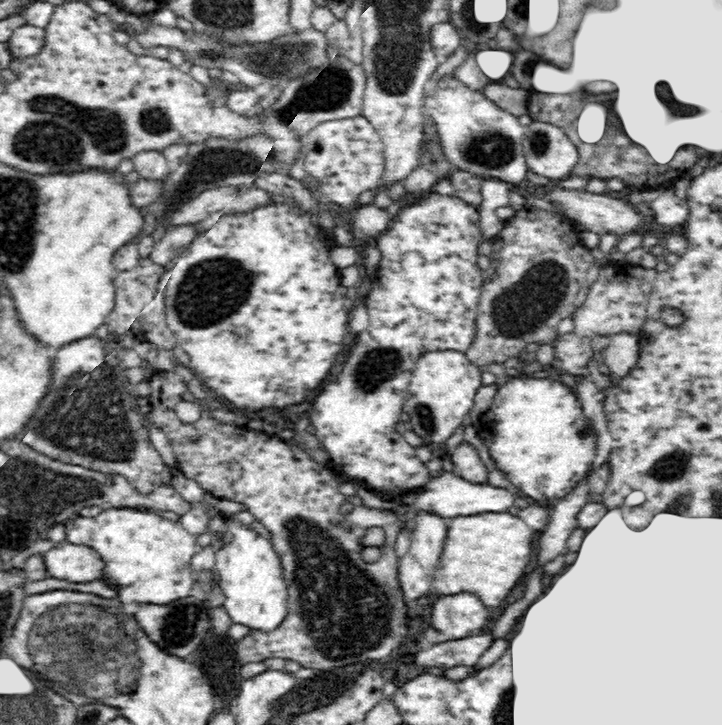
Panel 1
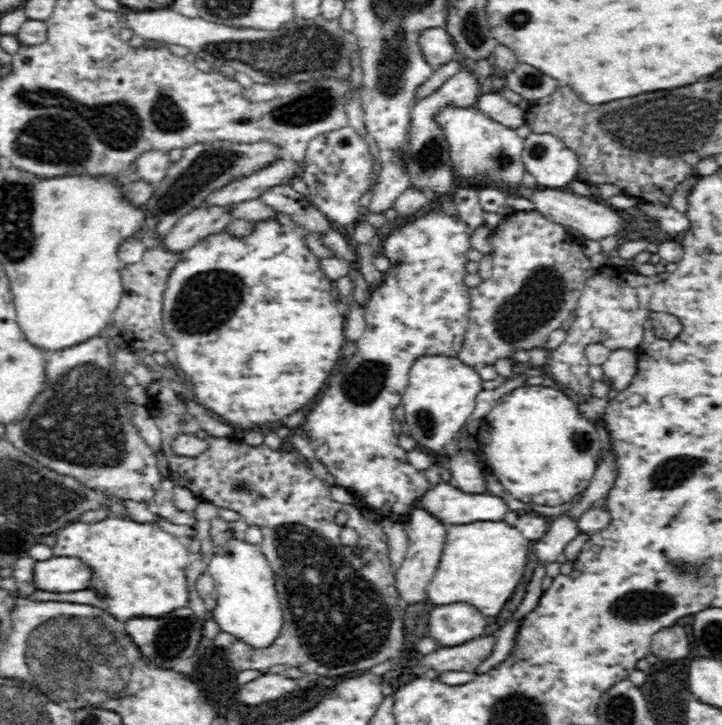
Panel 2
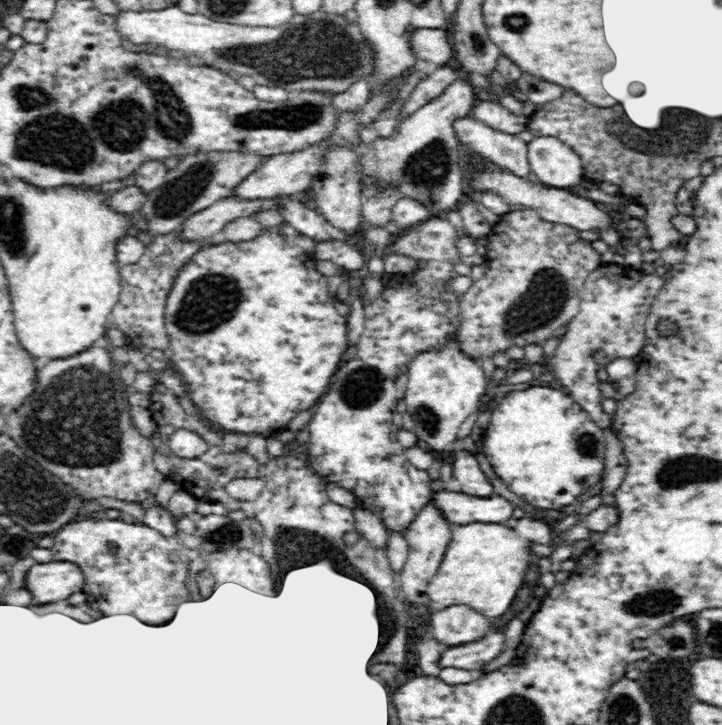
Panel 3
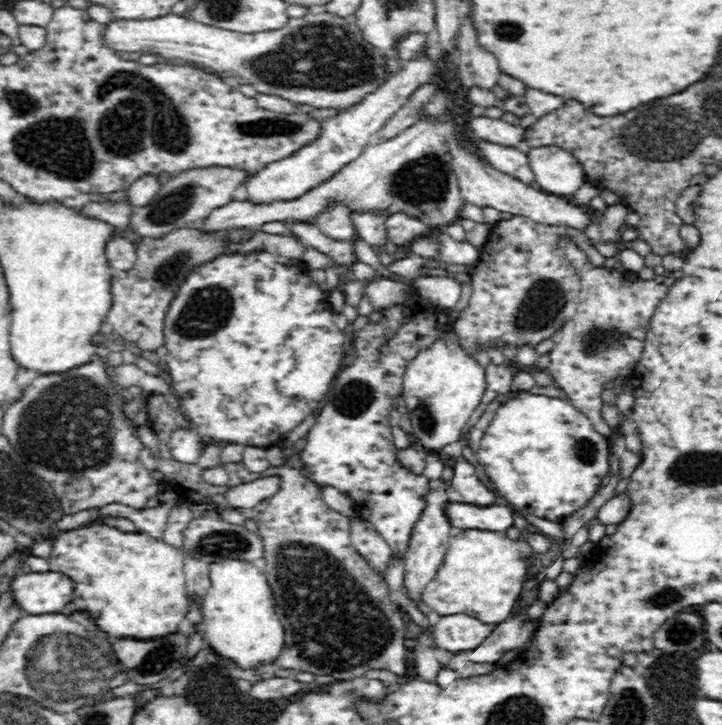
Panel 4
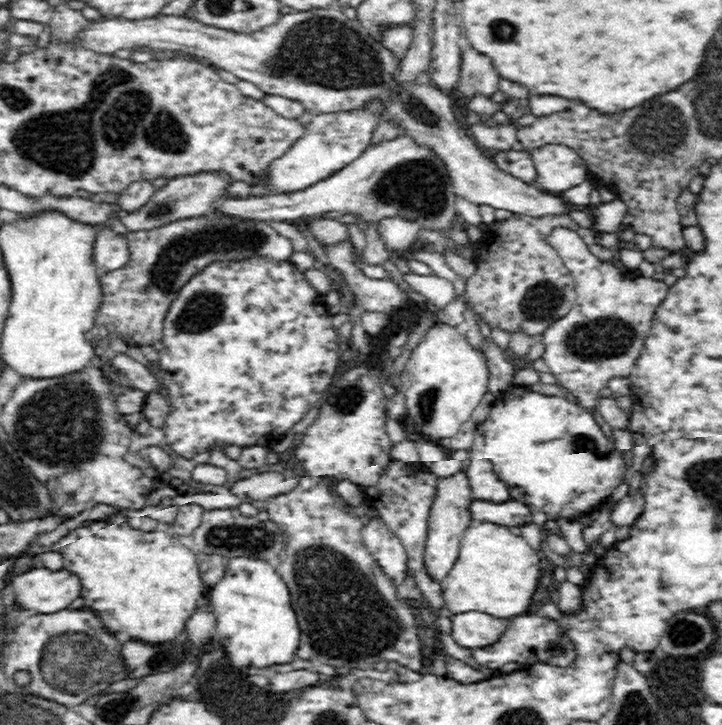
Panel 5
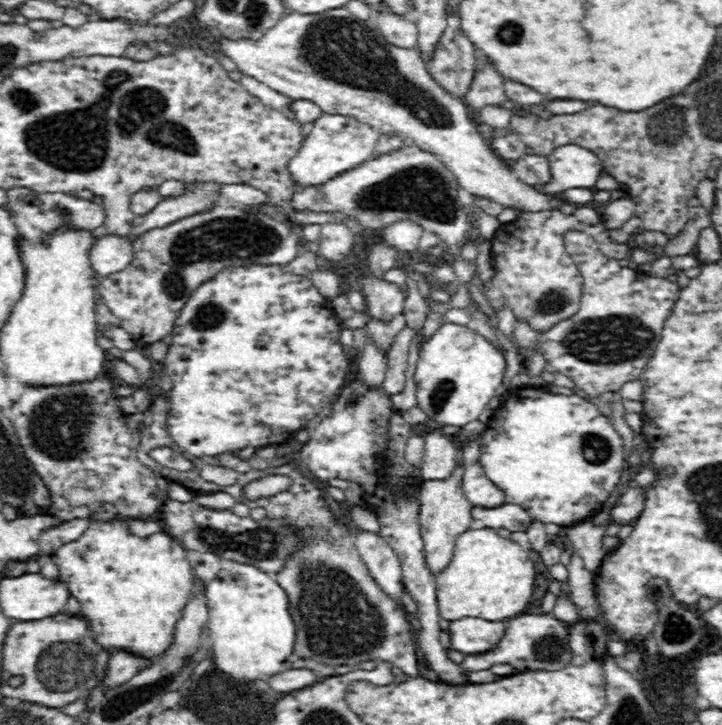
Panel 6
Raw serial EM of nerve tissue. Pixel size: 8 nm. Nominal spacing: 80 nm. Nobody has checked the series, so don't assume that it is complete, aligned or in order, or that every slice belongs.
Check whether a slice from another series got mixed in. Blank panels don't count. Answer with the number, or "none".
none

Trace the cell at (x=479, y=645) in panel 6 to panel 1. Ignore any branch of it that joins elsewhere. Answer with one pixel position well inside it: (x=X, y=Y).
(x=455, y=617)

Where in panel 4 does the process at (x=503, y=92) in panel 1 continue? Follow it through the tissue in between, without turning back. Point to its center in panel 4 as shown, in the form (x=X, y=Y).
(x=489, y=130)

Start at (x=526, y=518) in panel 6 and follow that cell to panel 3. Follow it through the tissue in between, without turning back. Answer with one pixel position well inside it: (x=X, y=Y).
(x=458, y=508)

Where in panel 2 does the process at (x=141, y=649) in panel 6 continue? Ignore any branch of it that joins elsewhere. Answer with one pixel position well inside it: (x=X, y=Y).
(x=140, y=571)

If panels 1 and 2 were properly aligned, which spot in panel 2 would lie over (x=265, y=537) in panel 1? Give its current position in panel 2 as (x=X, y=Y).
(x=259, y=544)

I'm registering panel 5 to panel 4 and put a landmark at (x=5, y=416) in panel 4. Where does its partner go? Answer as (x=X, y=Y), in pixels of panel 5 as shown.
(x=1, y=411)

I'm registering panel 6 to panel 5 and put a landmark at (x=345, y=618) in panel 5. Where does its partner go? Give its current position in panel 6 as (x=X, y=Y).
(x=337, y=619)

